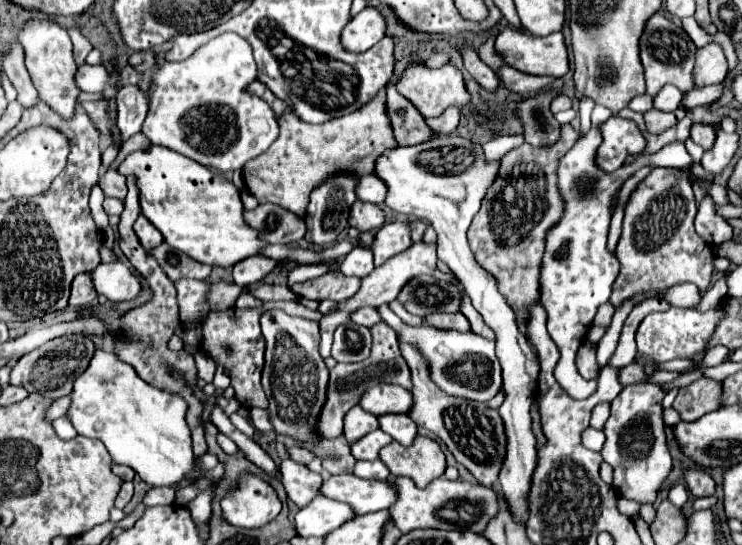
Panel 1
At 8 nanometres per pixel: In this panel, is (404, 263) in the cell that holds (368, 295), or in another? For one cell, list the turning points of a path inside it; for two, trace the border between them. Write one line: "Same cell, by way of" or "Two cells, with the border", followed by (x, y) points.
Same cell, by way of (384, 276)

